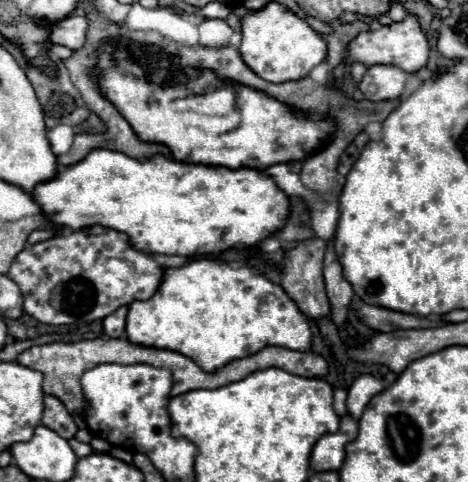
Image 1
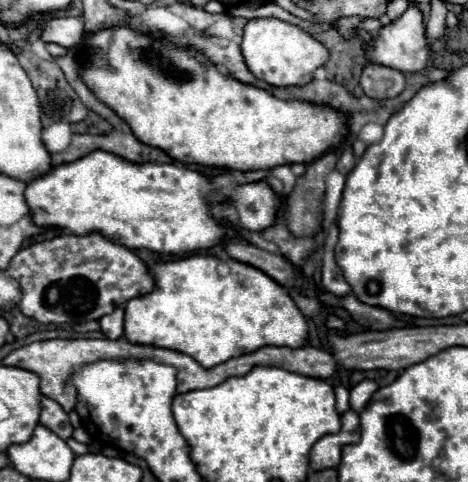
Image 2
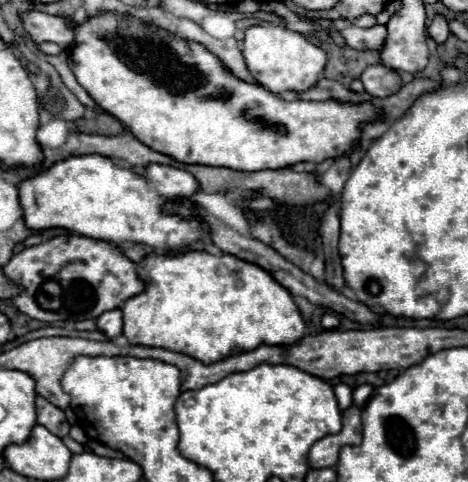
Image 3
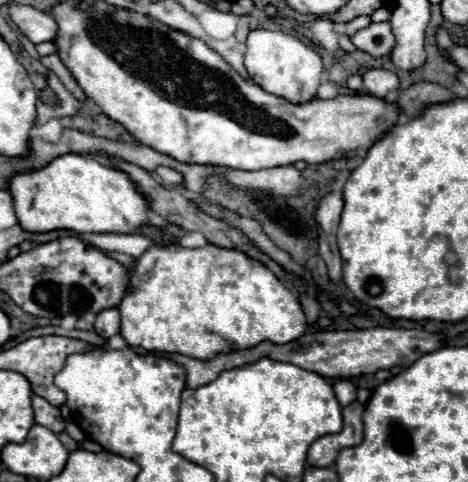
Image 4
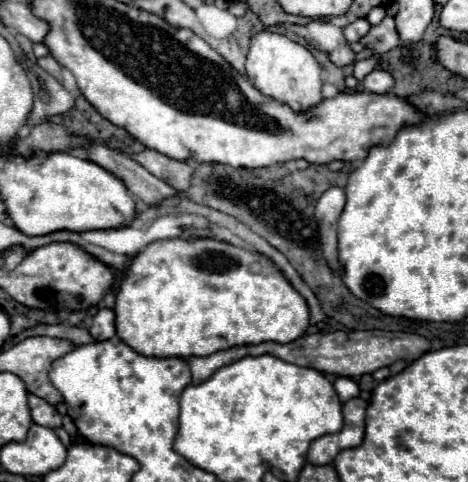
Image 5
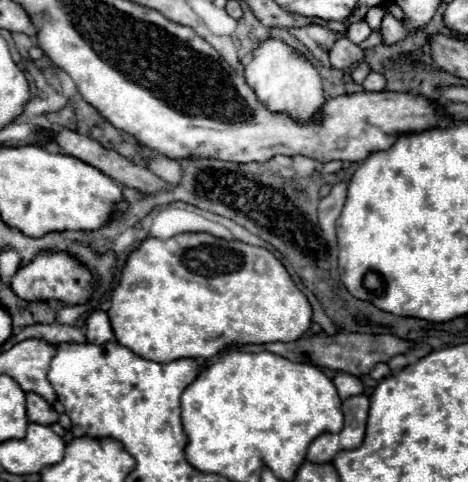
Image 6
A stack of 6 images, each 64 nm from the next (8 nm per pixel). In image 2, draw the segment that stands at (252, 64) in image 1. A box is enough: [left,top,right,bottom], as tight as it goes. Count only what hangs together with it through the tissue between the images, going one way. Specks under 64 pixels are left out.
[242,18,328,88]

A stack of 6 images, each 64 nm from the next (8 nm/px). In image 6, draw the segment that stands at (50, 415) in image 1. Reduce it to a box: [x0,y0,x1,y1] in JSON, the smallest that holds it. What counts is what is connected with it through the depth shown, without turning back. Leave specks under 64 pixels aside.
[26,392,58,426]

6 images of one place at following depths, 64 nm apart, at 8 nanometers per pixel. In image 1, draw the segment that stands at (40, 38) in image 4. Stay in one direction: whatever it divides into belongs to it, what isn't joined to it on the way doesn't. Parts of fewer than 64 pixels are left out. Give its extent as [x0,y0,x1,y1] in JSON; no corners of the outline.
[50,16,86,50]

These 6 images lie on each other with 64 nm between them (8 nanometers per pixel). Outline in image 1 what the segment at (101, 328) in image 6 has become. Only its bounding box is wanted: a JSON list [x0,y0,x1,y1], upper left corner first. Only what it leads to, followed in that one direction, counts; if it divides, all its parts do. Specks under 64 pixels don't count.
[102,306,128,338]

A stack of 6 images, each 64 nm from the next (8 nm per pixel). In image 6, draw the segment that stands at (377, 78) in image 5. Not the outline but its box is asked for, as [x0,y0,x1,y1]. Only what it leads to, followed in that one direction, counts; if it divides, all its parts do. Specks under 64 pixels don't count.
[364,72,386,92]

